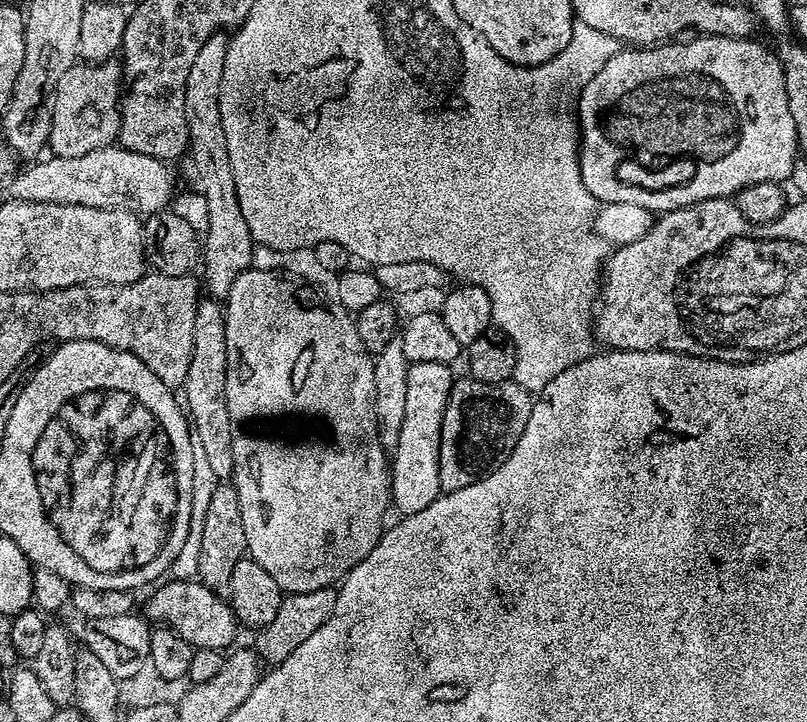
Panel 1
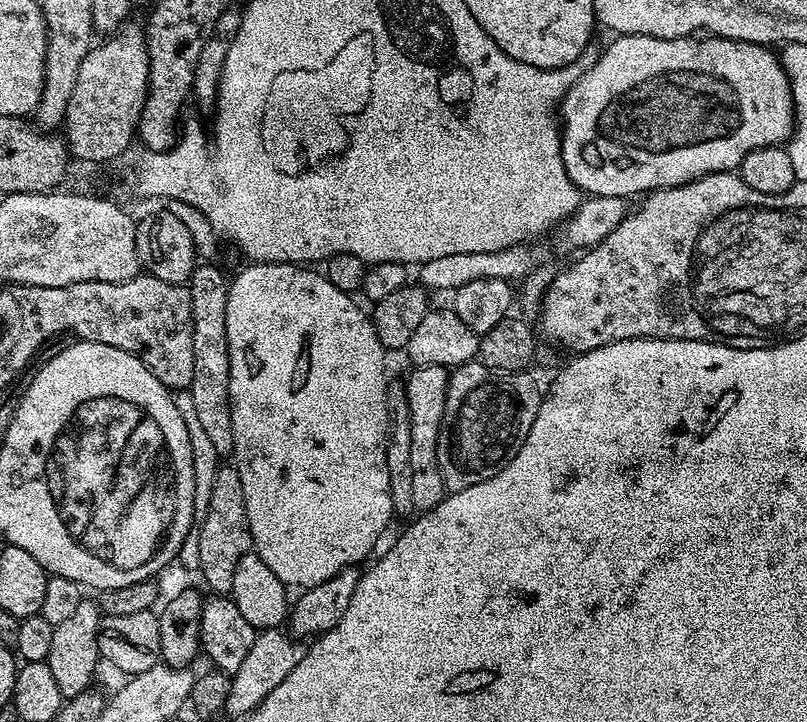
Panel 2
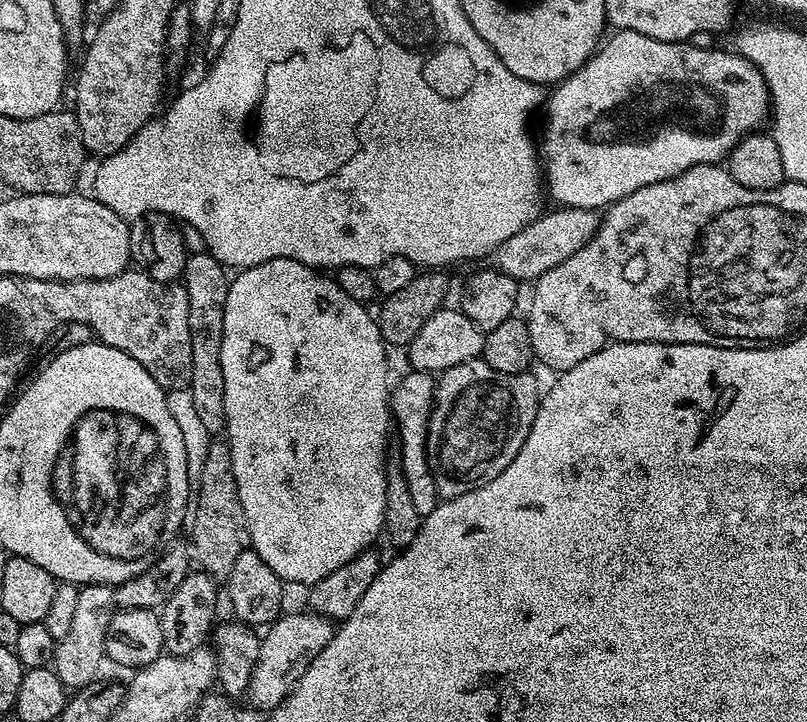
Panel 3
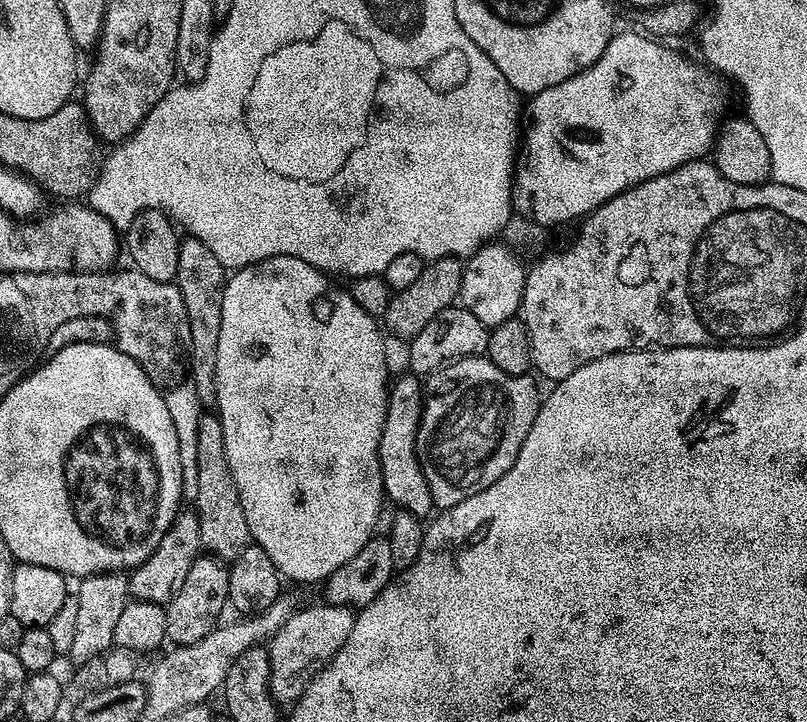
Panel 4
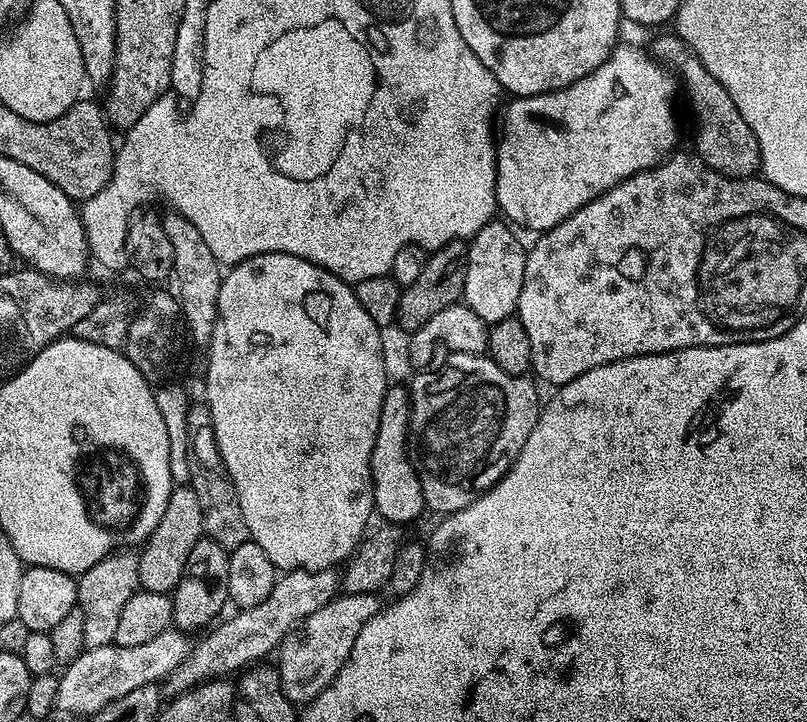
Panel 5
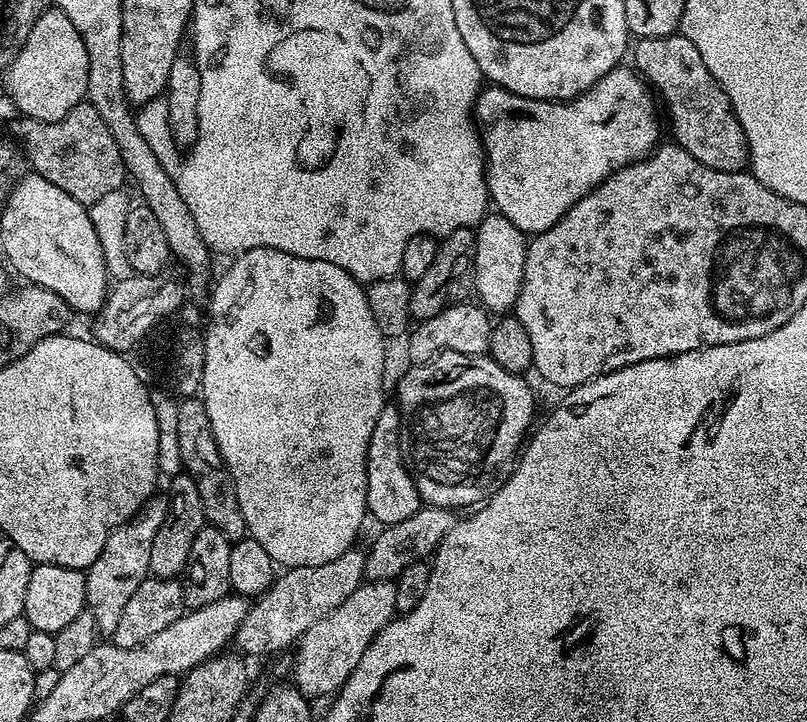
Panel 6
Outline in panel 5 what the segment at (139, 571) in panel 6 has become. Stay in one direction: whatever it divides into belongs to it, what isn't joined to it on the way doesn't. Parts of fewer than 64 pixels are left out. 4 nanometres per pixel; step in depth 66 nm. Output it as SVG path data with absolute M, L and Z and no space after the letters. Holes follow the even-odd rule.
M117 550L110 553L102 562L90 566L76 581L76 602L82 610L85 648L101 648L115 641L118 634L118 621L122 619L122 606L140 588L138 578L139 555L132 550Z

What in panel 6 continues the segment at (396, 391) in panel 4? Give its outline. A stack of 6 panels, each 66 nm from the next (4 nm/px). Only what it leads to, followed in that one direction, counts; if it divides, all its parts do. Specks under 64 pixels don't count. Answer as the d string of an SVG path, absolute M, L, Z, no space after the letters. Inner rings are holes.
M385 403L384 408L378 414L378 422L374 422L374 434L370 434L370 446L366 454L366 506L368 507L368 516L377 520L377 525L393 524L394 522L403 522L405 518L410 518L422 507L422 501L410 474L404 465L402 450L400 449L400 409L395 403Z

